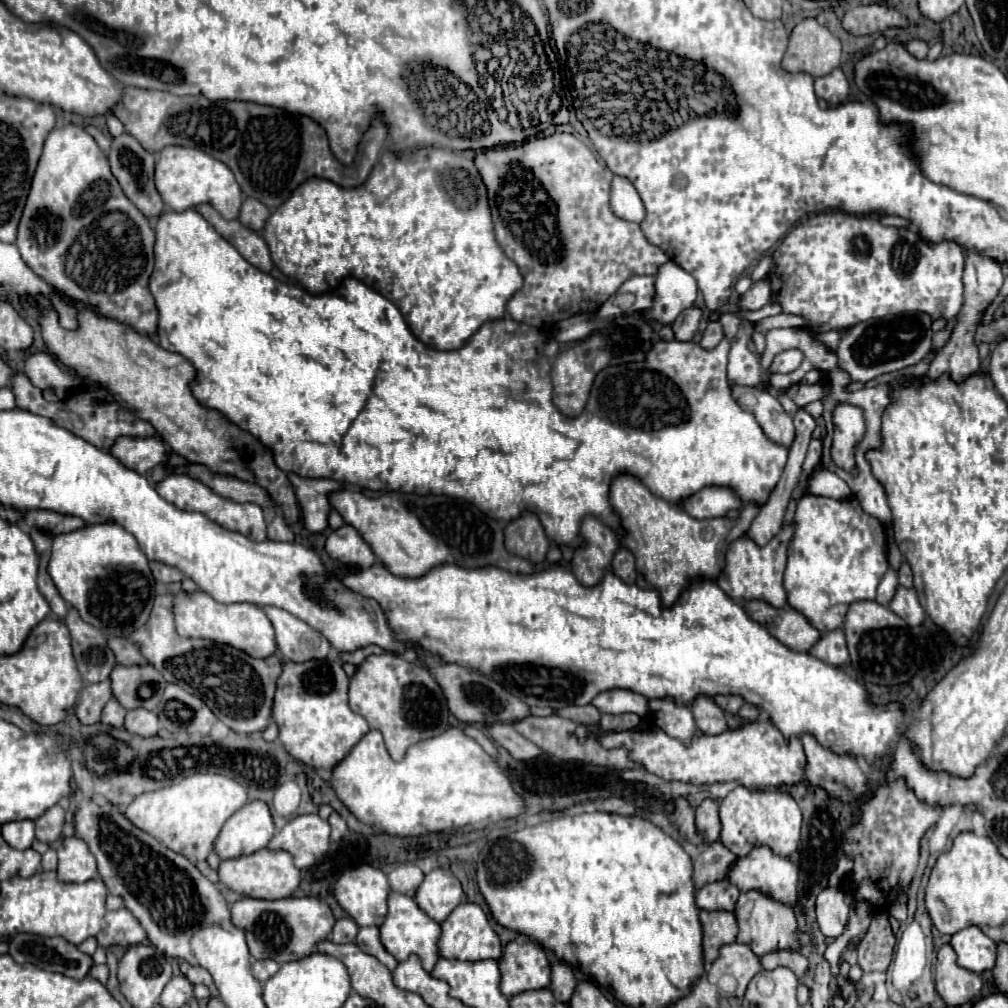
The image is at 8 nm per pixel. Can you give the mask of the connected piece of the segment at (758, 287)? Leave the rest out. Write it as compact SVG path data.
M764 279L764 281L758 281L750 287L750 291L746 291L744 295L740 295L740 305L748 311L756 311L760 307L764 307L766 303L770 303L770 283Z

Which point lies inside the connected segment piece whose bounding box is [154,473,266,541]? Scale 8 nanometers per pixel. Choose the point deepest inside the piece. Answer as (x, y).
(189, 494)

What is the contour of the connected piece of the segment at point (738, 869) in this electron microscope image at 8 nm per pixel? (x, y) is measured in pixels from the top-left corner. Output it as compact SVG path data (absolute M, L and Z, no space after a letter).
M754 847L746 857L738 857L726 879L736 885L740 891L750 891L750 889L758 889L766 895L772 895L774 899L780 899L782 903L788 903L790 907L796 907L798 903L798 871L796 867L792 867L792 863L784 857L774 855L768 847Z

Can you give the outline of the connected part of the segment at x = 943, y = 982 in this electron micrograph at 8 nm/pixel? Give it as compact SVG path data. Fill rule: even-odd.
M950 943L942 945L936 961L936 991L948 1005L964 1005L980 997L982 981L976 973L956 963L956 953Z

